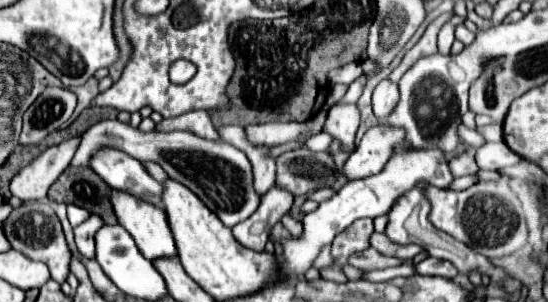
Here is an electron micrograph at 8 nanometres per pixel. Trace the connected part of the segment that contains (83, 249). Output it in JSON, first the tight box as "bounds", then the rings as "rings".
{"bounds":[75,216,103,258],"rings":[[[91,216],[89,220],[85,220],[83,224],[79,224],[75,230],[75,244],[81,256],[85,258],[93,258],[93,234],[103,226],[103,220],[99,216]]]}

